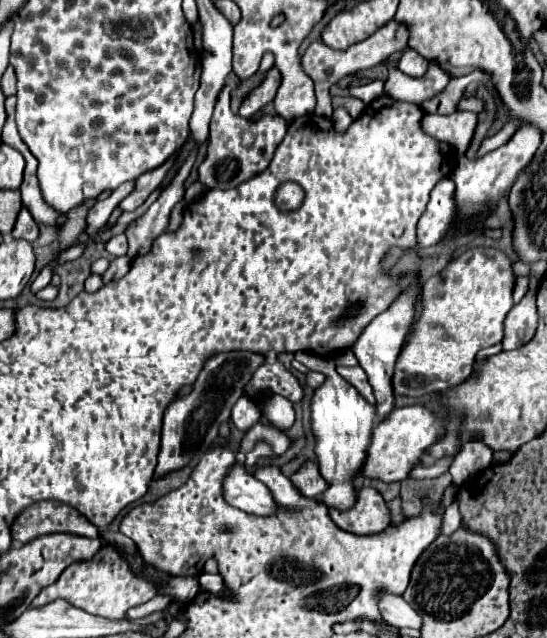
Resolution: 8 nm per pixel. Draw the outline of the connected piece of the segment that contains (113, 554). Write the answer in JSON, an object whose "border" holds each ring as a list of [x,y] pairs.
{"border":[[[104,543],[92,559],[78,561],[78,563],[66,567],[62,571],[62,575],[58,577],[58,581],[54,585],[42,589],[42,593],[32,601],[30,607],[42,607],[42,605],[48,605],[50,601],[66,599],[70,605],[74,605],[86,613],[106,617],[106,619],[126,619],[126,611],[130,607],[150,601],[156,595],[156,591],[158,591],[158,587],[152,581],[138,577],[130,569],[128,559],[120,553],[120,549],[116,545]]]}

